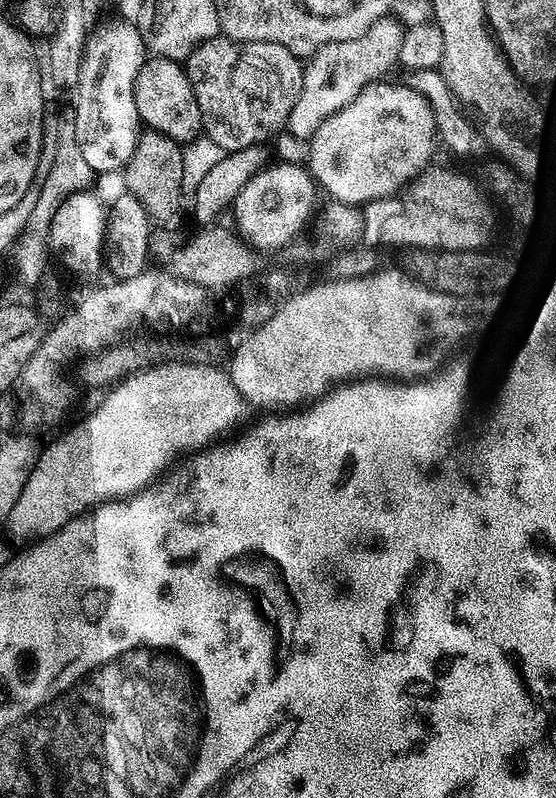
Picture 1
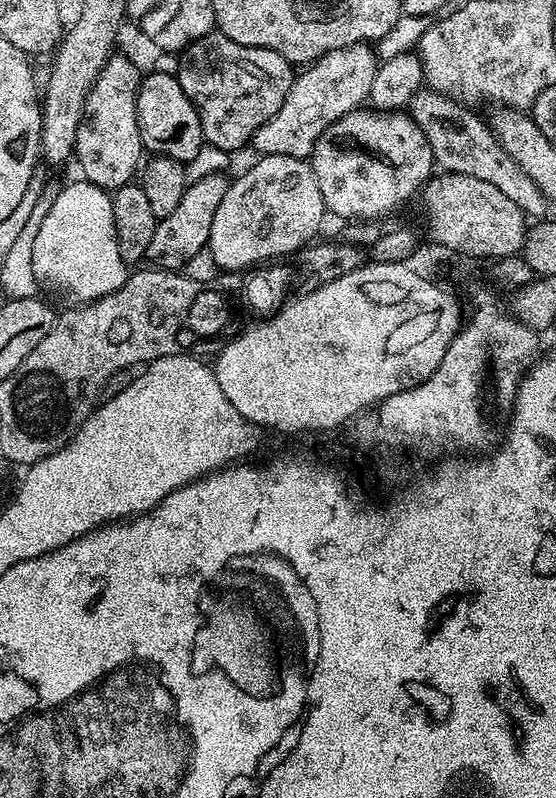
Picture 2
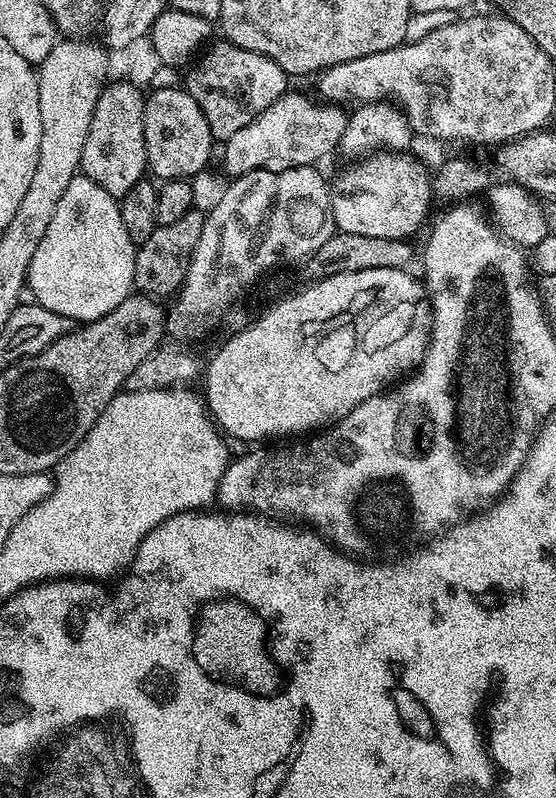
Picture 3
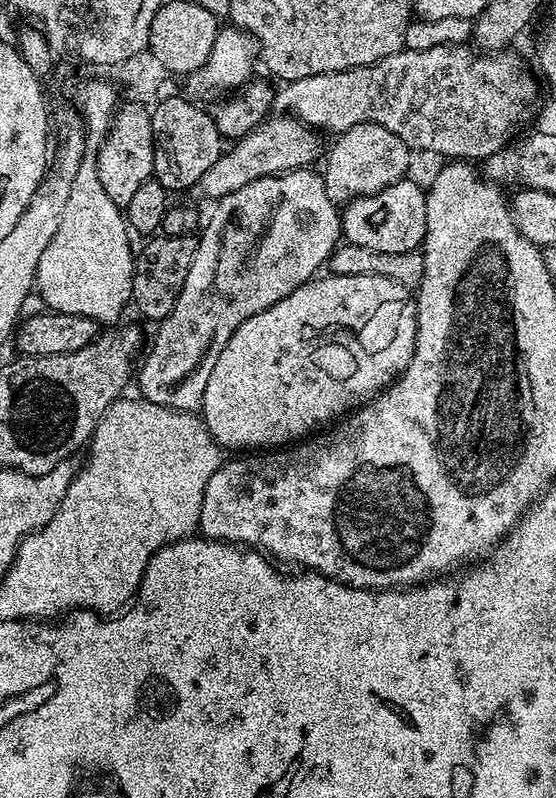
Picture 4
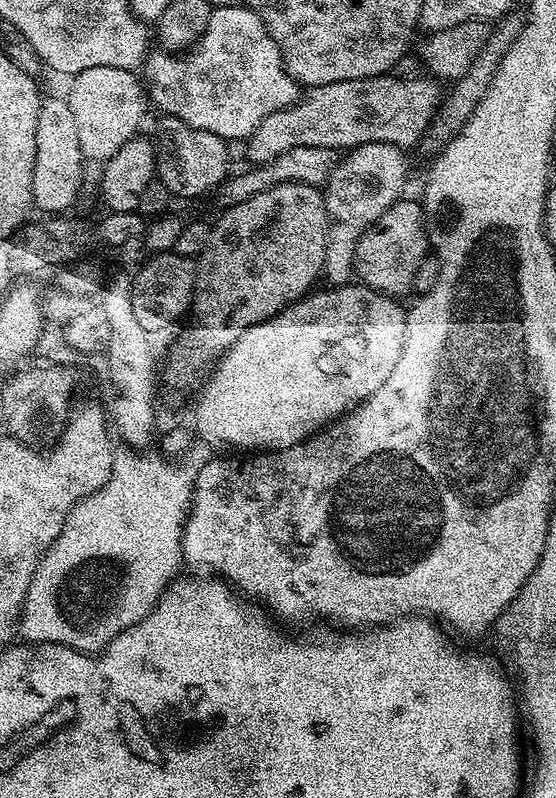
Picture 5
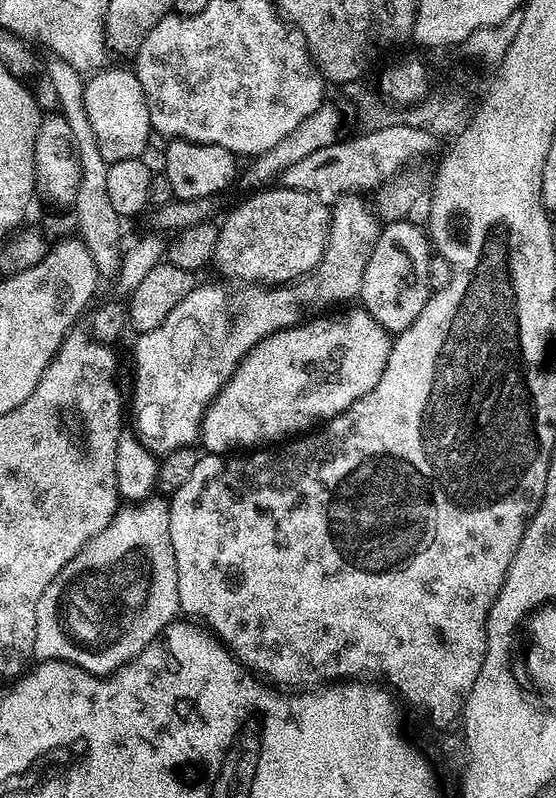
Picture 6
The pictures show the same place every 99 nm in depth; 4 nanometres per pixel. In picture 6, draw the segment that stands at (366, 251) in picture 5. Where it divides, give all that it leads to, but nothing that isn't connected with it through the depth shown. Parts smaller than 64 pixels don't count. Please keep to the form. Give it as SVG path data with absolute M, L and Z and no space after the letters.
M411 219L394 220L381 227L370 262L366 262L366 274L362 274L359 303L389 334L406 331L422 314L430 295L430 237L421 225L412 223Z

